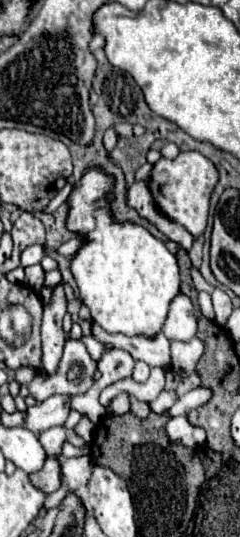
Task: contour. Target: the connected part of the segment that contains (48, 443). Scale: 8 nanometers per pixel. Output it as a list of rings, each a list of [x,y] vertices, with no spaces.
[[[56,426],[56,428],[50,428],[50,430],[46,430],[46,432],[42,432],[40,436],[40,442],[42,442],[42,446],[44,446],[44,450],[48,452],[48,454],[60,454],[60,448],[62,448],[62,442],[66,440],[66,428],[64,426]]]

